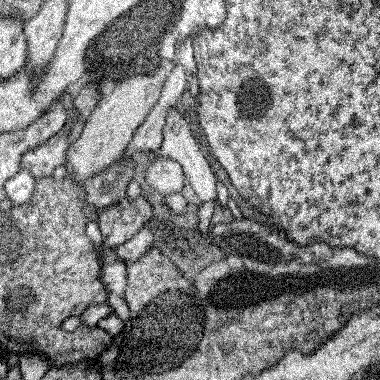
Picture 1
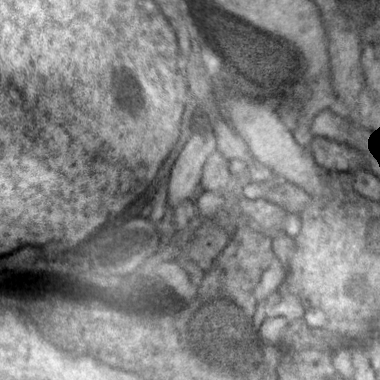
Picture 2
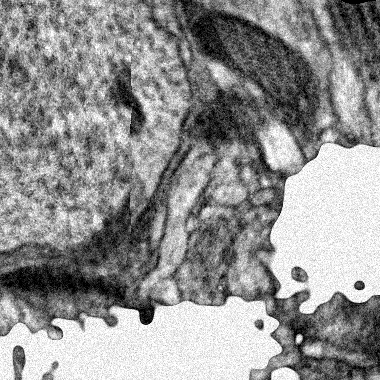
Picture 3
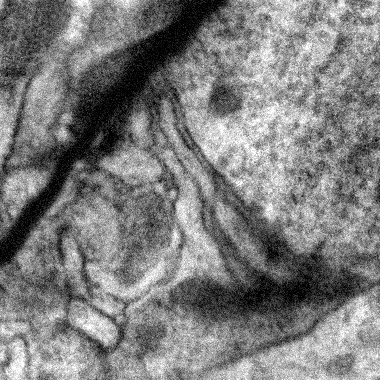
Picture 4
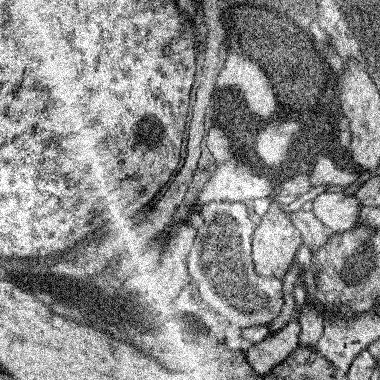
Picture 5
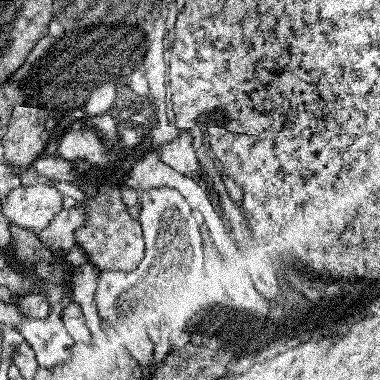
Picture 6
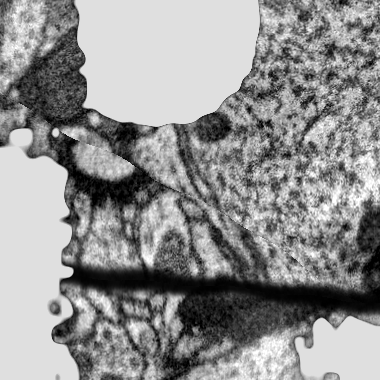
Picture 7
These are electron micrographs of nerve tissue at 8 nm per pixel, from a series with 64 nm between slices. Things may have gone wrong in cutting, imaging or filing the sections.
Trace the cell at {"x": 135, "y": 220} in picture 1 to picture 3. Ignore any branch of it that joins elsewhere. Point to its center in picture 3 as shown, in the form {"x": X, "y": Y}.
{"x": 268, "y": 215}

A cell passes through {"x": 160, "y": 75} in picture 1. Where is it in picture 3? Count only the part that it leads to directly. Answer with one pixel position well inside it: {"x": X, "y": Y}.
{"x": 281, "y": 153}

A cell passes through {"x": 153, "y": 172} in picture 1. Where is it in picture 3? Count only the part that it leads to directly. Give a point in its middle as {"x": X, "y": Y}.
{"x": 226, "y": 167}

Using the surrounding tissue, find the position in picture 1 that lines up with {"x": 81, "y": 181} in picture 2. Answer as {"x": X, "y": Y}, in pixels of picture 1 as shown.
{"x": 305, "y": 177}

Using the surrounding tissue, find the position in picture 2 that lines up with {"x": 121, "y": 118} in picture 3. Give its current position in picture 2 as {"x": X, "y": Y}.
{"x": 130, "y": 132}

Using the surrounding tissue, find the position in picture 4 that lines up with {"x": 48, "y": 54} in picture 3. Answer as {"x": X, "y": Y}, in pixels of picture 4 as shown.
{"x": 323, "y": 64}

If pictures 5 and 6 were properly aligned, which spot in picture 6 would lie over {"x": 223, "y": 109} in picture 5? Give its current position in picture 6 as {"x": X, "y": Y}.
{"x": 133, "y": 110}

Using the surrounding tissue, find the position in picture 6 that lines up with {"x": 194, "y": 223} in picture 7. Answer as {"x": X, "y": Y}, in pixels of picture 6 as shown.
{"x": 192, "y": 203}

